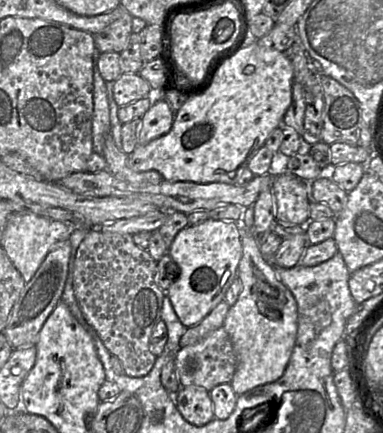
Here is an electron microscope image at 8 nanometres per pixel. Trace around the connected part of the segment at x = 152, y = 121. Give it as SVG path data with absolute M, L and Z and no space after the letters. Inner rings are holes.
M164 100L152 104L141 117L142 127L138 135L138 144L145 145L168 133L174 121L174 112Z

